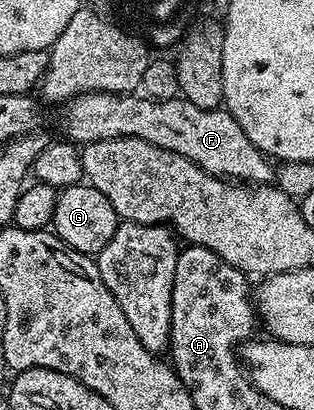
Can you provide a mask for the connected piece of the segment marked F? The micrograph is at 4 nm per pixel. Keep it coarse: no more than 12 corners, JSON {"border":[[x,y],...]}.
{"border":[[93,91],[66,100],[75,145],[136,137],[223,179],[266,185],[225,109]]}

